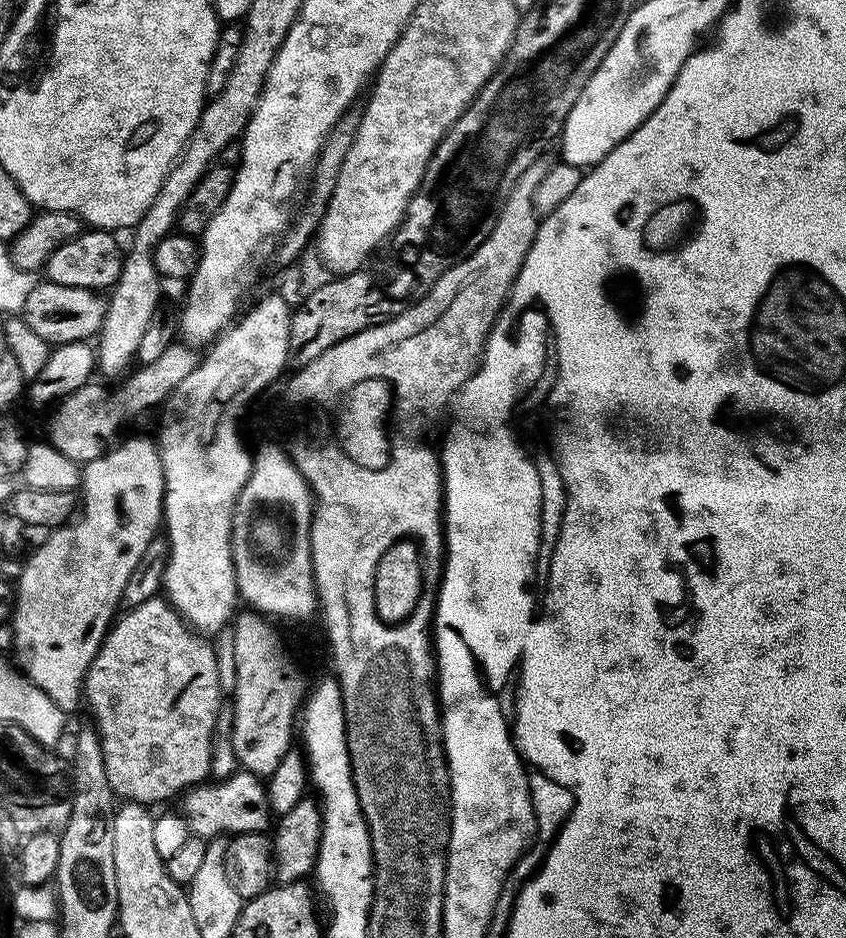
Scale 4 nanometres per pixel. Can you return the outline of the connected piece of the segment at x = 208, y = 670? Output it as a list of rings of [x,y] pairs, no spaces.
[[[167,599],[147,600],[142,602],[142,606],[128,608],[125,613],[124,617],[121,615],[109,627],[108,635],[101,642],[100,649],[96,651],[92,665],[89,666],[88,672],[84,675],[82,696],[86,701],[86,708],[88,704],[93,718],[96,719],[94,727],[100,733],[102,754],[106,762],[106,778],[110,778],[112,791],[116,793],[121,801],[153,806],[152,804],[158,803],[159,800],[170,799],[175,792],[176,796],[193,785],[203,784],[209,779],[216,726],[222,716],[222,713],[220,713],[220,660],[216,657],[211,642],[208,641],[211,639],[207,635],[193,630],[188,621],[168,603]]]

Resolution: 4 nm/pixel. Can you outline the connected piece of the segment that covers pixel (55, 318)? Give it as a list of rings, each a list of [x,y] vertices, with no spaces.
[[[44,278],[37,282],[34,290],[30,290],[24,303],[22,319],[26,326],[30,326],[30,330],[34,330],[34,334],[38,334],[38,338],[55,346],[91,341],[103,328],[104,315],[107,312],[105,297],[99,291],[78,286],[62,286]]]

